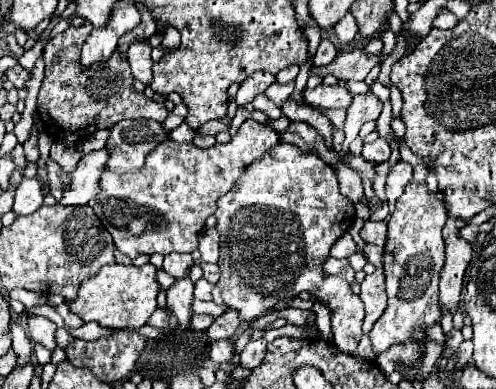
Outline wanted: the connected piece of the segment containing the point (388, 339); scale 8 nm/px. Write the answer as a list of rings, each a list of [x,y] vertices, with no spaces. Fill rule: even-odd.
[[[411,181],[405,193],[397,199],[395,211],[389,219],[389,239],[385,245],[383,271],[387,277],[387,309],[369,333],[373,353],[379,355],[393,345],[417,341],[427,345],[425,329],[439,323],[439,273],[445,263],[445,243],[441,231],[447,223],[447,207],[439,201],[425,183]]]

